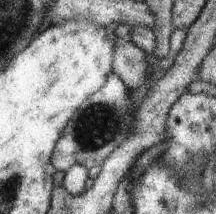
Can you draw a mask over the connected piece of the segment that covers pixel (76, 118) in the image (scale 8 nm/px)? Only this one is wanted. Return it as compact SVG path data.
M116 74L108 77L106 85L94 95L90 95L68 119L68 125L64 127L64 133L52 152L52 165L56 172L65 172L76 164L85 165L88 170L94 166L101 167L106 157L132 135L136 127L134 115L138 106L139 102L131 97L129 89Z

